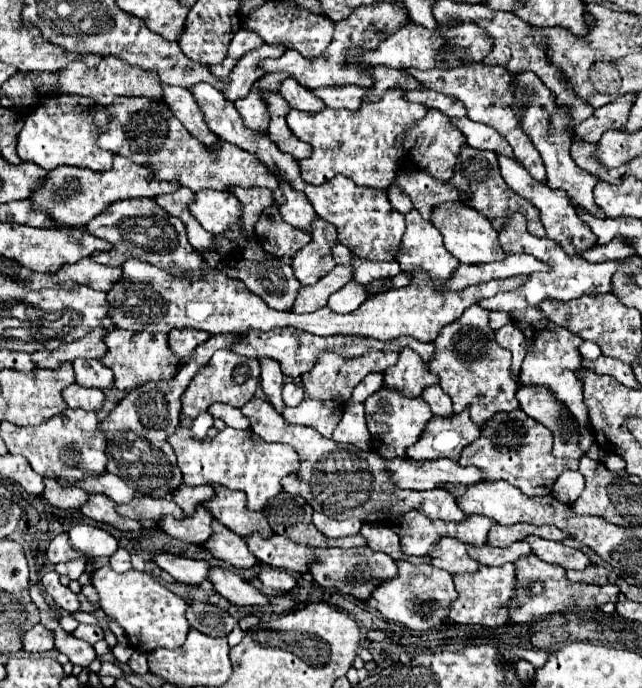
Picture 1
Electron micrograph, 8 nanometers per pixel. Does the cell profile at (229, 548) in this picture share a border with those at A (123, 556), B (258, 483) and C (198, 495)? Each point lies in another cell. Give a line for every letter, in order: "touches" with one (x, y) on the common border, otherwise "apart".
A: apart
B: apart
C: apart

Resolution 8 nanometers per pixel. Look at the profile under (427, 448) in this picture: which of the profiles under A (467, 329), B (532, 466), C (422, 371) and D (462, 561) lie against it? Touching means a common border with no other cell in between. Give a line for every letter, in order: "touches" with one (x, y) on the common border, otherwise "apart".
A: touches (469, 415)
B: touches (469, 443)
C: apart
D: apart

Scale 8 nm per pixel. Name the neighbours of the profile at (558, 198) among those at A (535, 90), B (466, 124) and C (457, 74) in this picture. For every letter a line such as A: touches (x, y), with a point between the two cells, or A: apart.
A: touches (558, 188)
B: touches (504, 154)
C: touches (527, 169)

